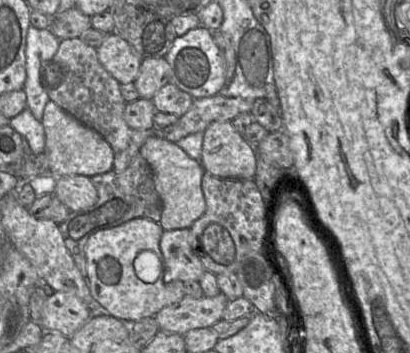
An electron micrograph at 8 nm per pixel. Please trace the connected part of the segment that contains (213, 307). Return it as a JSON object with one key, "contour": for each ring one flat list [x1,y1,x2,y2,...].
{"contour":[[223,293,198,299,185,295,179,302,162,308,154,318,161,331,185,335,193,329,210,328,222,320,228,302]]}

